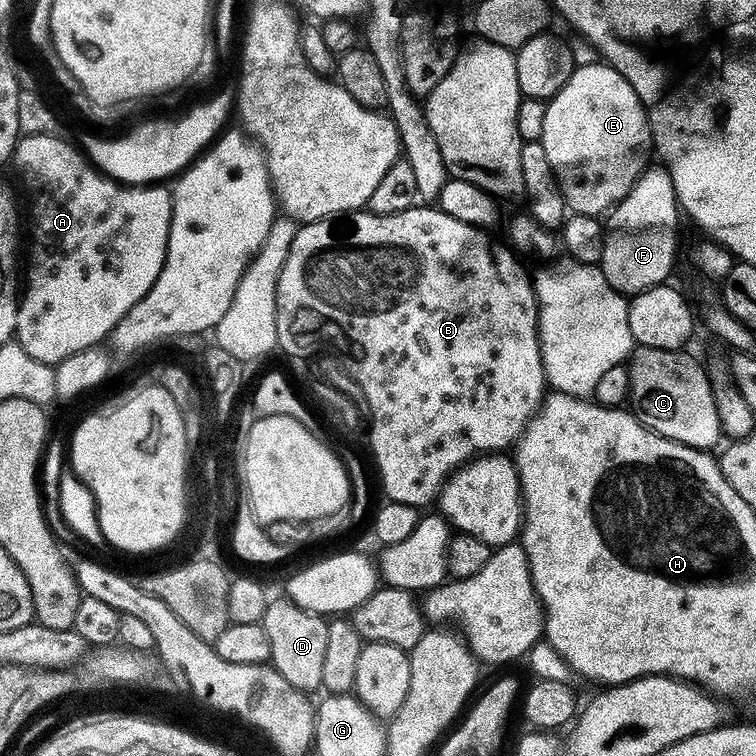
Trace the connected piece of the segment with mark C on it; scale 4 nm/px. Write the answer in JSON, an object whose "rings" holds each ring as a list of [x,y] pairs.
{"rings":[[[637,347],[626,367],[629,374],[627,399],[631,411],[645,428],[691,448],[715,449],[715,444],[722,440],[722,433],[712,387],[701,361],[699,364],[688,350]]]}

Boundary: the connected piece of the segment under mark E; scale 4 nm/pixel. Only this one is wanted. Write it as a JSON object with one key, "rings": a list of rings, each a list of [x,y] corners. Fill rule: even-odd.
{"rings":[[[581,63],[574,74],[570,74],[570,82],[558,90],[553,100],[547,101],[545,126],[539,141],[546,150],[546,158],[550,158],[565,205],[575,215],[600,218],[616,207],[616,203],[632,189],[632,183],[641,172],[649,167],[648,152],[650,156],[653,147],[648,115],[638,94],[634,94],[634,86],[630,86],[630,82],[626,82],[626,78],[622,78],[622,74],[609,64],[595,63]]]}

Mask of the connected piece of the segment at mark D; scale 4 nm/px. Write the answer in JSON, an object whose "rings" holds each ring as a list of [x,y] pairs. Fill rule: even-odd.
{"rings":[[[273,599],[264,612],[262,621],[266,638],[270,638],[271,665],[278,670],[281,679],[297,688],[300,694],[309,694],[322,685],[322,664],[326,662],[326,636],[328,620],[323,615],[307,612],[292,600]]]}

